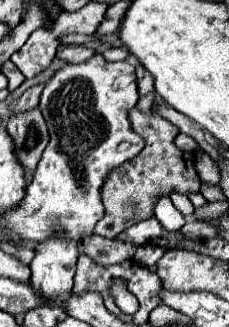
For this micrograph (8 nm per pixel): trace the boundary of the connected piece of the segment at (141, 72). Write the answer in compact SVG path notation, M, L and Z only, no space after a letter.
M139 62L136 65L136 76L140 96L144 96L154 90L152 75Z

